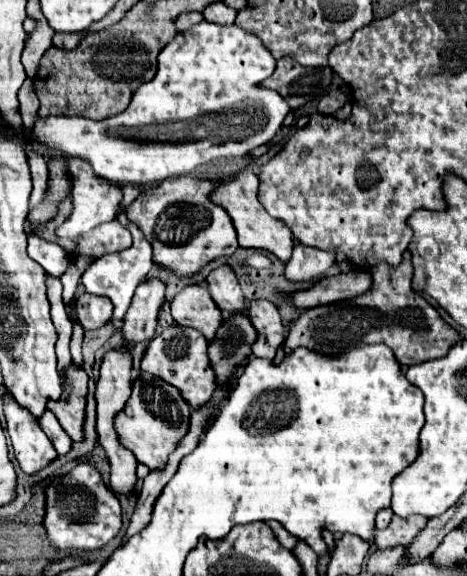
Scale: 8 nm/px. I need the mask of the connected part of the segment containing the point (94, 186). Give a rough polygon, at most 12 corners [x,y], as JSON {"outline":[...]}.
{"outline":[[69,159],[73,211],[57,237],[113,221],[121,187],[93,175],[85,159]]}

